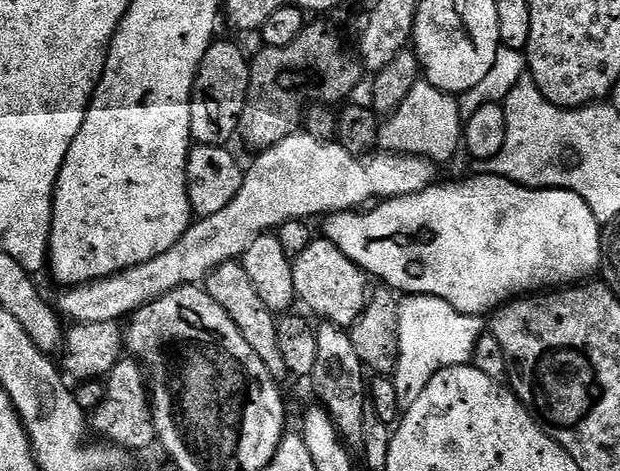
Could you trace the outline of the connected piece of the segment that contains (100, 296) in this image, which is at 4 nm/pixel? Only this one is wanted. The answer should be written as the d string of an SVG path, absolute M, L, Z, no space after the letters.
M304 131L291 134L287 139L283 139L283 143L275 143L275 147L260 150L254 157L257 158L245 169L243 187L239 187L239 195L235 195L235 199L231 199L231 203L227 203L223 211L194 220L189 230L179 239L179 243L171 247L171 251L163 251L163 255L155 255L155 259L147 263L124 269L115 275L104 277L101 281L88 281L85 285L66 288L62 292L65 294L58 299L57 303L55 302L60 316L65 319L70 317L70 322L79 325L120 322L145 305L150 305L155 299L179 287L200 286L205 278L221 265L240 259L247 251L247 247L251 247L251 243L255 243L255 239L259 239L262 233L276 231L283 223L310 219L309 217L320 218L331 213L348 213L360 210L370 203L380 202L382 199L415 195L422 193L438 180L438 166L428 157L410 157L392 151L377 151L372 155L361 156L348 153L339 143L320 141Z

